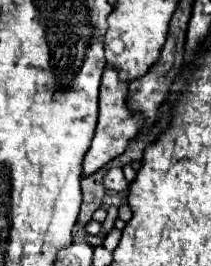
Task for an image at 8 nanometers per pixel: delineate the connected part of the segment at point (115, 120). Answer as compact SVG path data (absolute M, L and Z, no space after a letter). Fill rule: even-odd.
M106 67L104 77L102 77L102 85L100 85L98 127L96 127L94 139L90 143L90 149L88 149L86 157L84 157L82 175L92 175L98 169L102 169L108 161L112 161L114 157L122 155L124 149L128 147L128 141L138 135L144 119L140 119L140 115L134 115L132 111L128 111L128 107L126 107L126 93L128 93L128 85L118 81L118 73L112 67Z

